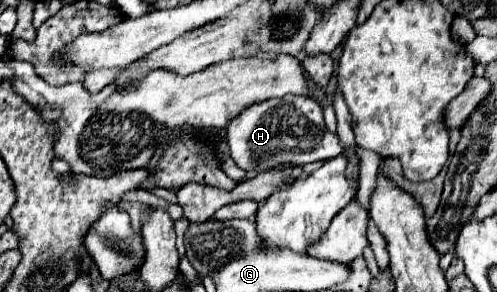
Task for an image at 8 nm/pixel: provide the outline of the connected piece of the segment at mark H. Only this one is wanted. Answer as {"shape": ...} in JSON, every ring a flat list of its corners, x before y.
{"shape":[[296,94,270,98,240,112,228,124,228,144,232,160,246,172,264,172,284,162,304,166,308,162,336,158,344,150,338,136,328,132,320,104]]}

